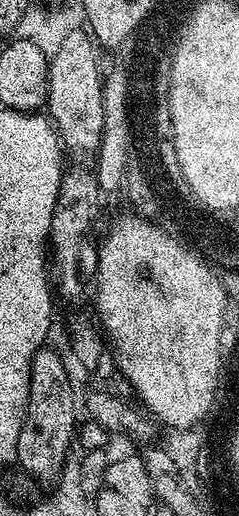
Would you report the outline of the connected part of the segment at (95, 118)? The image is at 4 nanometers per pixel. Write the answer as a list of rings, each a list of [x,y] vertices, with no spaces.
[[[73,31],[63,44],[56,44],[54,51],[49,58],[48,117],[68,153],[70,150],[73,154],[96,155],[105,132],[103,71],[97,59],[98,47],[85,32]]]

